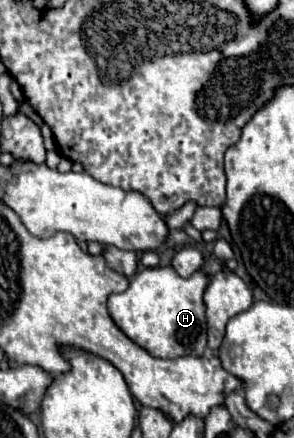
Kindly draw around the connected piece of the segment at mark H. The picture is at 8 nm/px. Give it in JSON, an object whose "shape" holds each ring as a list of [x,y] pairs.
{"shape":[[[172,266],[144,268],[130,278],[126,292],[108,298],[108,310],[116,326],[152,356],[202,356],[206,350],[206,304],[202,300],[206,284],[208,278],[204,272],[194,272],[190,278],[182,278]]]}

